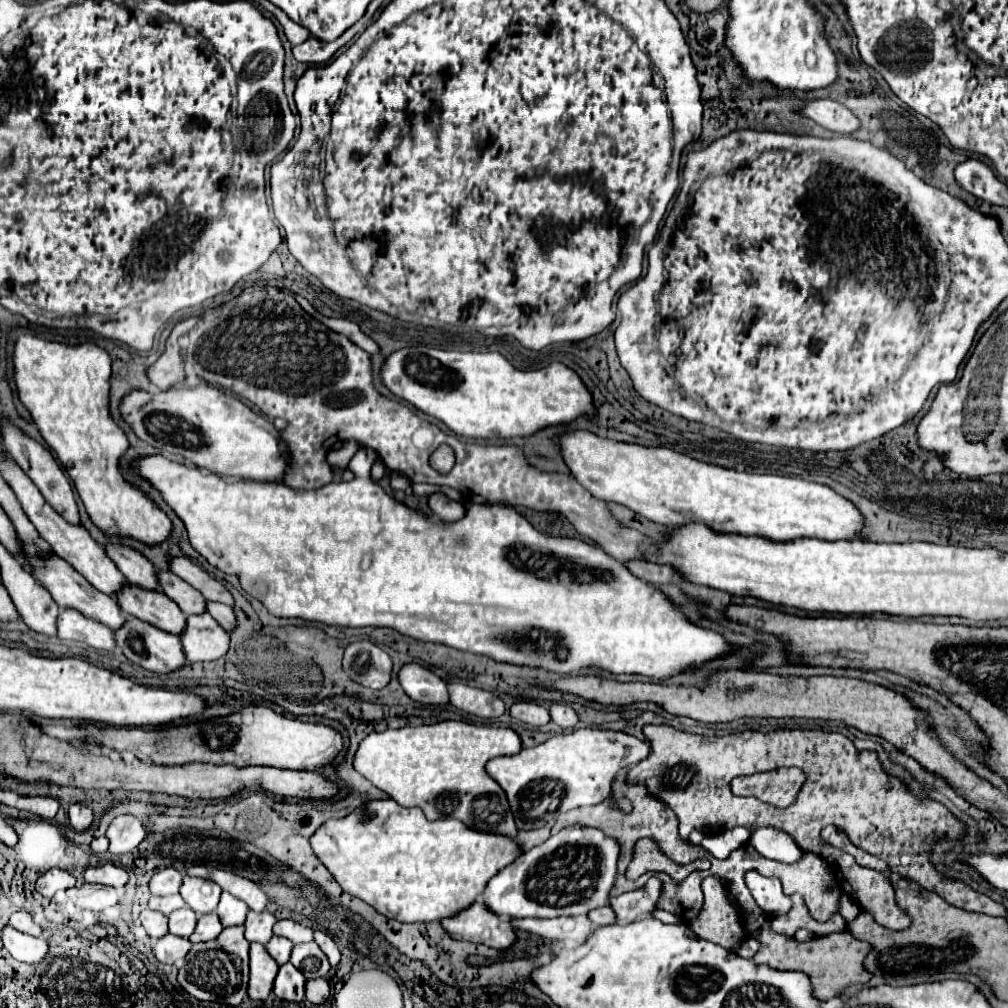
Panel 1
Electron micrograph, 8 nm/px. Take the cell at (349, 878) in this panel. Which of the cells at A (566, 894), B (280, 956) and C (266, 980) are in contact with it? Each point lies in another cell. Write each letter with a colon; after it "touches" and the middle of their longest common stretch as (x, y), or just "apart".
A: touches (498, 872)
B: apart
C: apart

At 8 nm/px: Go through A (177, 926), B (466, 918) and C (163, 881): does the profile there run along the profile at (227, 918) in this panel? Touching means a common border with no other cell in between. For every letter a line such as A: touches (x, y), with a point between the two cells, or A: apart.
A: apart
B: apart
C: apart

